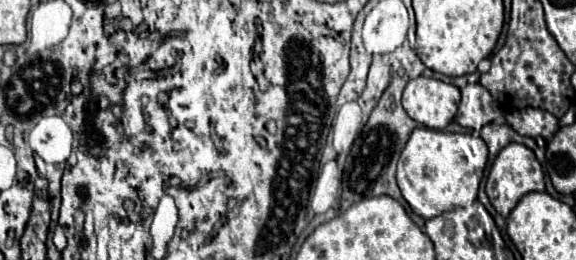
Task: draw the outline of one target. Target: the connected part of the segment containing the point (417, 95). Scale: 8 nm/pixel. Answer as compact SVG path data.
M416 77L408 81L402 105L406 113L424 127L444 129L456 115L460 91L456 85L432 77Z

